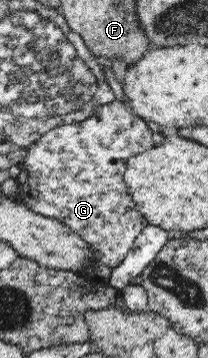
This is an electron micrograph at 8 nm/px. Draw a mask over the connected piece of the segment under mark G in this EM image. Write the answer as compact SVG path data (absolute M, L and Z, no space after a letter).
M112 101L112 103L98 106L93 109L92 116L88 117L85 121L81 123L74 123L72 125L63 125L62 127L56 127L48 133L44 134L38 141L35 141L28 147L28 155L24 158L23 168L21 169L21 174L17 177L19 184L18 192L22 192L24 196L24 203L36 213L43 215L44 217L50 217L58 219L64 222L72 231L75 231L78 235L82 236L90 245L93 245L93 251L97 253L97 257L100 257L100 261L105 263L110 268L118 267L122 263L126 254L130 251L131 247L134 245L135 239L141 234L141 231L148 225L146 223L146 218L138 212L136 203L128 191L127 185L124 181L124 171L126 171L127 161L134 157L135 155L147 152L149 149L154 147L154 135L153 132L148 128L148 125L133 112L131 104L129 101Z

